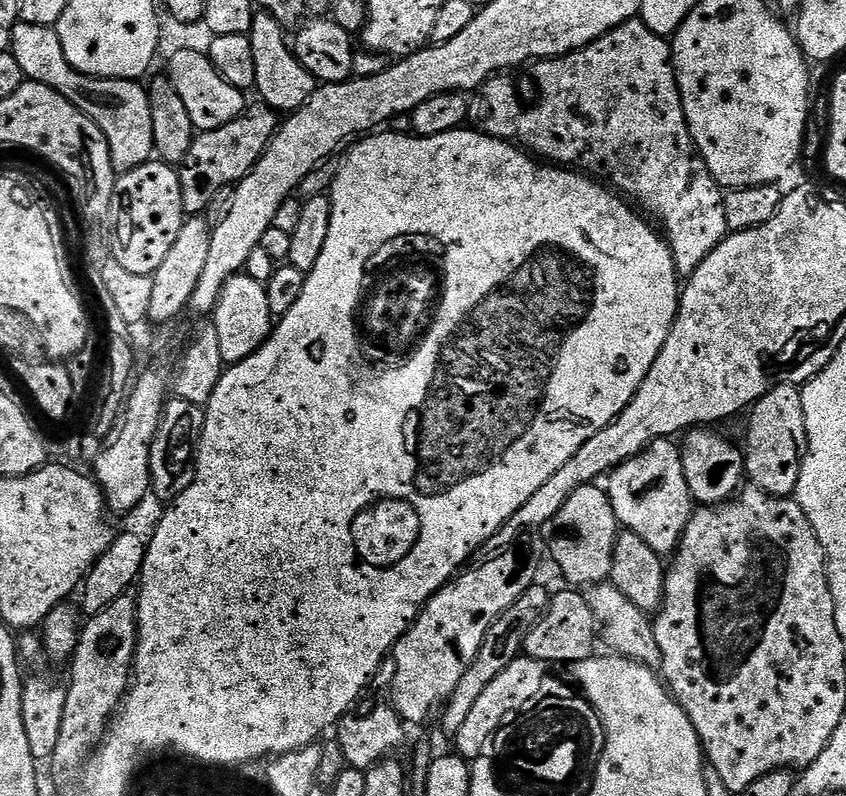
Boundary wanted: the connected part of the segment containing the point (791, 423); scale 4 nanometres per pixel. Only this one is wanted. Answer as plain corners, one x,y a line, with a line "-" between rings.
776,384
752,405
747,416
748,441
742,444
747,479
766,494
791,497
798,486
798,474
808,445
800,388
794,384

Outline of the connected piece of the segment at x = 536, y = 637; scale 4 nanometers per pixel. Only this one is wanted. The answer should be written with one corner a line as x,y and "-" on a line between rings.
568,590
551,597
544,616
524,636
523,655
546,663
578,663
590,658
598,648
598,625
590,611
587,595
580,590

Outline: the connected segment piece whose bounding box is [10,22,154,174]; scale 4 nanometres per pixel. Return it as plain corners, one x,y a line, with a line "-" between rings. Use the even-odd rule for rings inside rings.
17,22
12,28
10,51
14,58
18,58
18,66
22,66
29,81
50,86
96,123
108,143
115,172
129,172
153,159
154,118
150,118
148,89
143,83
135,80
106,80
82,74
70,66
55,27
46,24

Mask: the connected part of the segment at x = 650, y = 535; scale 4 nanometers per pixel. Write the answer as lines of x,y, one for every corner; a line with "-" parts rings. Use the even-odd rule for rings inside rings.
671,439
647,444
641,452
612,469
606,477
606,491
621,529
638,534
661,558
675,553
692,517
694,501
690,486
686,486
686,470
682,470
679,447

